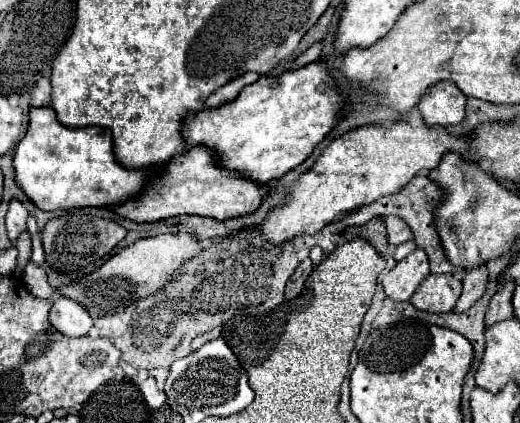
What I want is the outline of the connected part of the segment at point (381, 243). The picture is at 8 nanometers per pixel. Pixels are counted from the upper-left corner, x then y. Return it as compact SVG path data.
M371 219L369 223L361 225L361 227L349 227L345 231L347 239L357 239L357 237L363 237L367 239L379 253L385 253L389 243L387 243L387 233L385 233L385 223L383 219Z

